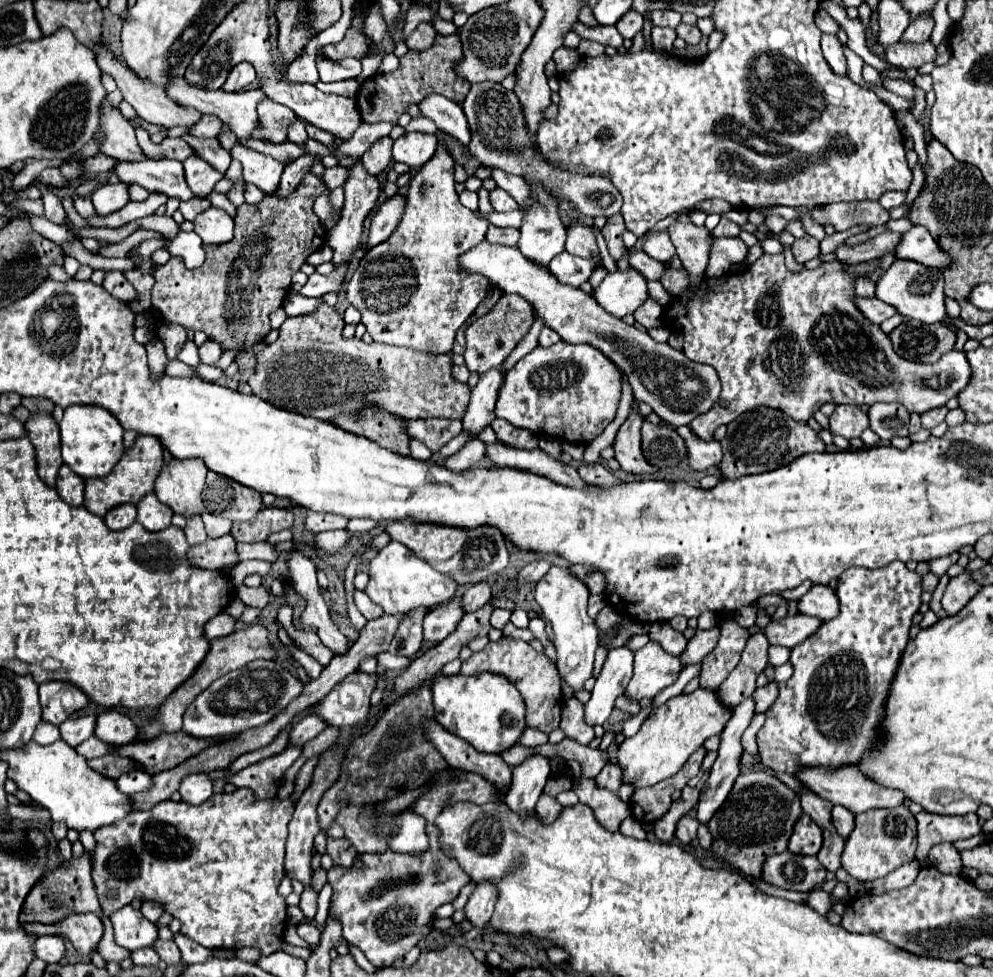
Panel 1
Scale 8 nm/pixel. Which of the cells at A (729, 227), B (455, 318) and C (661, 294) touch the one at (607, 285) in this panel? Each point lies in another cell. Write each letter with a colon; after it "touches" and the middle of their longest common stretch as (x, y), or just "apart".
A: apart
B: apart
C: touches (647, 288)

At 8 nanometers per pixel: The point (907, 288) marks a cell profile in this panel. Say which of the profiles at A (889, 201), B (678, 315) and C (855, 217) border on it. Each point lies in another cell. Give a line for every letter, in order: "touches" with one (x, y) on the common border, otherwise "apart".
A: apart
B: touches (886, 269)
C: apart

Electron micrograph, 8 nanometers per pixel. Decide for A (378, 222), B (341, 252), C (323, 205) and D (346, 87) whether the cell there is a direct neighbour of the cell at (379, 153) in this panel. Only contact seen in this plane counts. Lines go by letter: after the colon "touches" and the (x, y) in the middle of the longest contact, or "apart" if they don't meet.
A: apart
B: touches (366, 170)
C: apart
D: apart

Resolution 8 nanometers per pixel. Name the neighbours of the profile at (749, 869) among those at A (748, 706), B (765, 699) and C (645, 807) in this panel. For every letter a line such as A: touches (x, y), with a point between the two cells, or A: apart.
A: touches (725, 800)
B: apart
C: apart

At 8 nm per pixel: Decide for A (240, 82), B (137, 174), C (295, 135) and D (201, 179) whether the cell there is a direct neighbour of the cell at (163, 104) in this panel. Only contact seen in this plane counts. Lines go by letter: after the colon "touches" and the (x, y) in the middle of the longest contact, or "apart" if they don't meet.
A: apart
B: apart
C: apart
D: apart

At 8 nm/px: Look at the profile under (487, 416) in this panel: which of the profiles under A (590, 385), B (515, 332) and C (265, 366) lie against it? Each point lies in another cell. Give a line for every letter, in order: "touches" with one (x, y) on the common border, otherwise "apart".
A: touches (498, 393)
B: touches (491, 368)
C: touches (467, 405)

